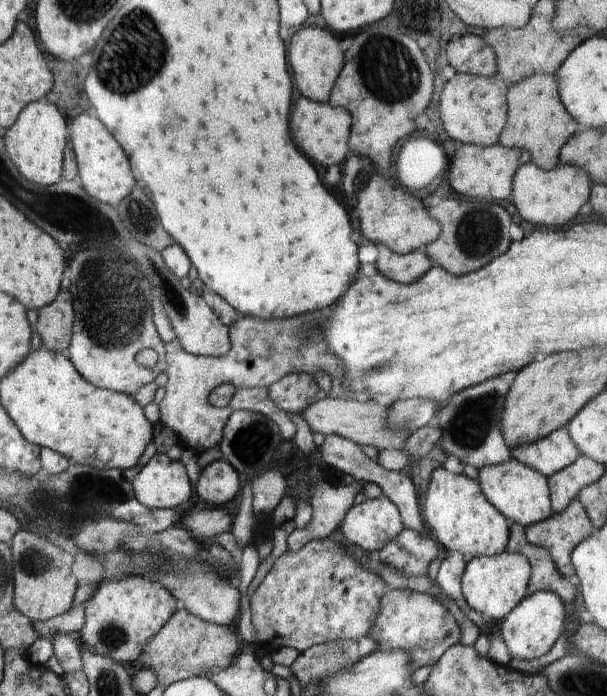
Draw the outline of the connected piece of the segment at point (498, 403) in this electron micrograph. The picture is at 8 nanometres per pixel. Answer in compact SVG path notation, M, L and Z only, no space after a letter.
M516 372L502 374L498 378L494 377L476 386L459 390L446 404L439 406L434 420L440 428L442 450L448 456L455 456L464 464L474 466L476 470L512 460L512 453L502 436L502 404L514 376Z

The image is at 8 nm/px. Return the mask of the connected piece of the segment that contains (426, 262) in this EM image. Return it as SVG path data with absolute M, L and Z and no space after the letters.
M379 244L376 268L378 273L394 282L412 284L432 268L430 261L425 247L401 255L388 250L384 244Z

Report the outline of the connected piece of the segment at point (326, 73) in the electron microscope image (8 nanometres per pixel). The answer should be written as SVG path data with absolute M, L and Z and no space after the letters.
M304 26L295 32L288 48L288 60L302 96L320 104L329 102L334 83L344 66L344 47L344 40L331 34L325 27Z

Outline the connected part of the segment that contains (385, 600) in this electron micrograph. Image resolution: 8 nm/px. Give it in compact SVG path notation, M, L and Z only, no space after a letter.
M392 589L380 599L380 614L372 626L370 637L377 642L378 651L404 650L410 654L414 671L432 666L456 642L461 632L456 618L434 596L408 589Z

